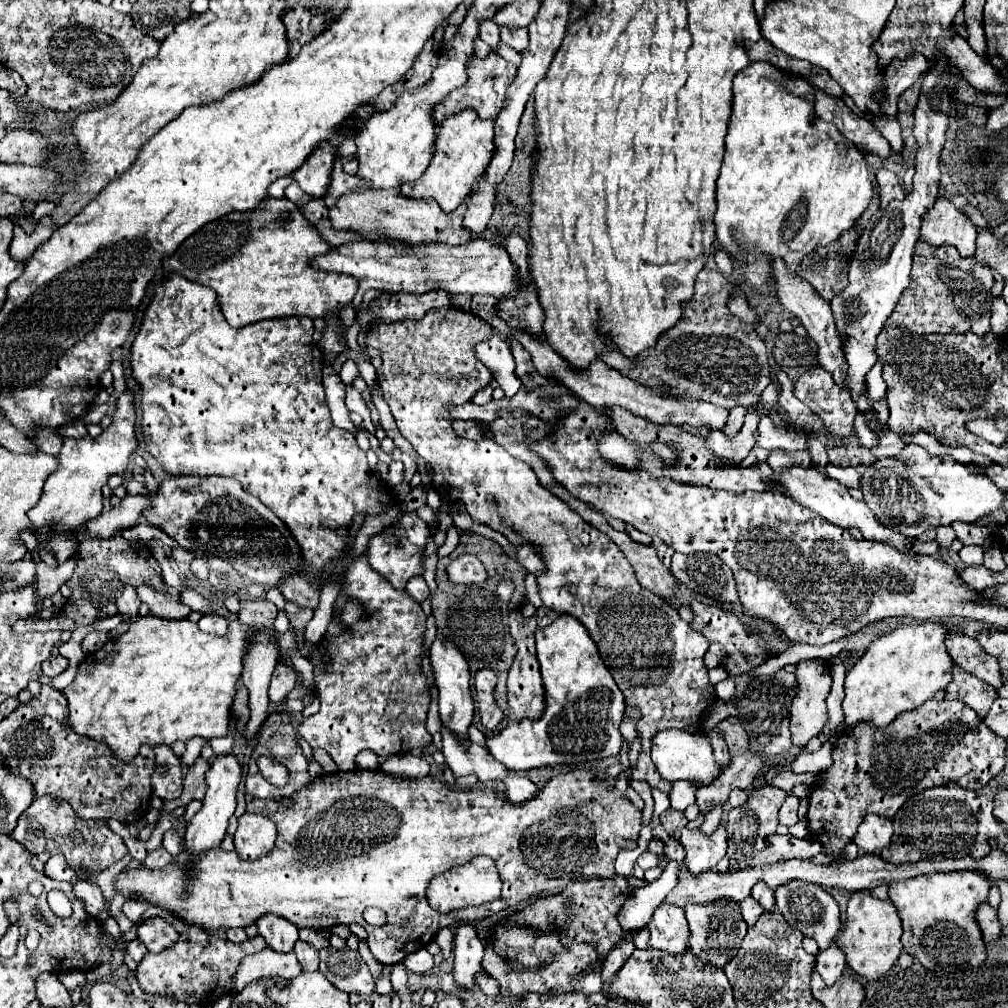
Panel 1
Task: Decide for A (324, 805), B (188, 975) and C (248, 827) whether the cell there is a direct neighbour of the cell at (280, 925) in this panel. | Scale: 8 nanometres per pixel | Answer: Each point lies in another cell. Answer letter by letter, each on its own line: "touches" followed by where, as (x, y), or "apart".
A: touches (278, 916)
B: touches (263, 938)
C: apart

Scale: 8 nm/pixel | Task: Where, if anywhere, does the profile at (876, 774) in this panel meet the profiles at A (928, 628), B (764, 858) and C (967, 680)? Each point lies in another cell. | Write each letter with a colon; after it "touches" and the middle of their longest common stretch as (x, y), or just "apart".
A: touches (893, 718)
B: touches (817, 841)
C: touches (963, 703)

